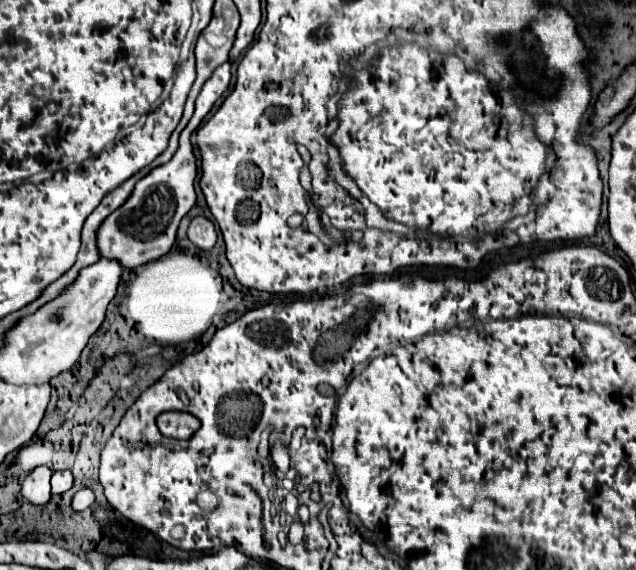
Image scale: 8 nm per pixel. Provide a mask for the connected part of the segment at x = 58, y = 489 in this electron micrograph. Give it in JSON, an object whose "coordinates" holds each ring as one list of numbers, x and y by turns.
{"coordinates":[[62,470,62,472,54,472,52,474,52,494,64,494,66,490,72,488,72,472,70,470]]}

